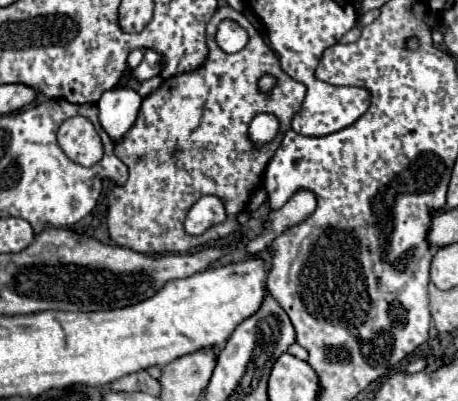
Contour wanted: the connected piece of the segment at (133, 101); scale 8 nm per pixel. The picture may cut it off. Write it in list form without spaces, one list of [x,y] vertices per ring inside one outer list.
[[[130,87],[110,89],[96,105],[100,109],[100,125],[114,143],[120,143],[138,117],[142,97]]]

